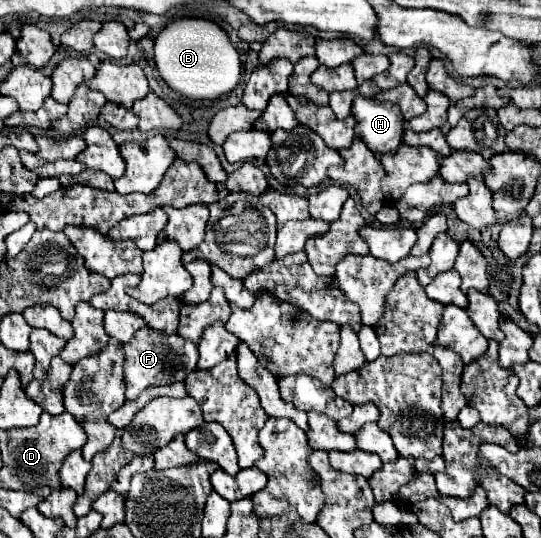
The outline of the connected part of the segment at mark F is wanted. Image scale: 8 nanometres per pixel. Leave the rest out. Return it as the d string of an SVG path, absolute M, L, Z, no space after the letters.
M149 326L137 330L137 334L125 344L125 388L127 398L137 398L139 392L143 392L147 386L159 386L159 384L175 384L183 382L187 374L191 374L197 368L197 346L179 334L165 334L161 330L153 330Z

